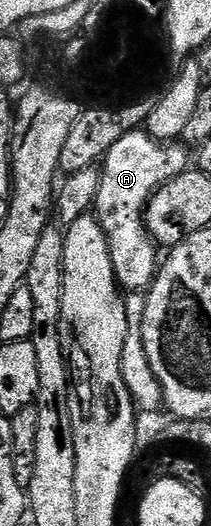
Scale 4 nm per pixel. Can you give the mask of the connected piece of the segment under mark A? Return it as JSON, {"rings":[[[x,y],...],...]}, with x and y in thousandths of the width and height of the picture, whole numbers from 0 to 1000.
{"rings":[[[659,243],[569,259],[474,310],[464,363],[436,399],[512,456],[540,523],[583,553],[692,555],[730,540],[758,511],[758,475],[692,437],[692,390],[782,346],[891,321],[882,291],[877,276],[839,268],[749,270],[687,245]]]}

